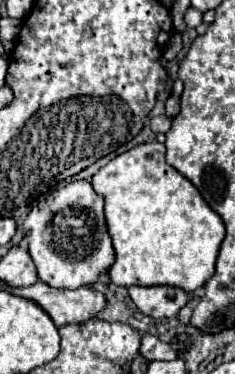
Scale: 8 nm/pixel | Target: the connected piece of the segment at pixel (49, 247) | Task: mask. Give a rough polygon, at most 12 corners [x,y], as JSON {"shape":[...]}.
{"shape":[[60,184],[24,232],[48,286],[90,286],[114,262],[104,200]]}

